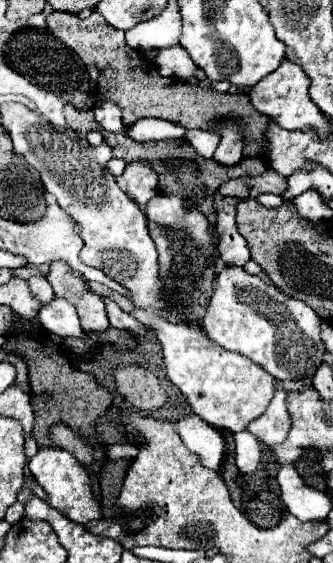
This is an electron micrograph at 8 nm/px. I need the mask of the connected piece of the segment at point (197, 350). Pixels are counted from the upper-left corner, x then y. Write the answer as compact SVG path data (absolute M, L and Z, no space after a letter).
M88 282L88 286L98 294L98 296L112 296L118 300L118 306L124 312L130 312L134 318L138 318L144 326L152 328L158 334L158 340L162 342L164 350L164 364L166 364L166 374L168 380L178 386L178 390L186 396L188 404L192 410L210 426L230 430L230 432L242 432L248 428L252 420L262 416L266 412L270 400L274 398L274 392L278 390L278 380L270 376L262 366L254 364L250 358L230 352L214 344L202 330L188 328L184 324L168 324L163 319L154 314L153 309L137 309L132 306L132 302L112 290L108 290L102 284Z

